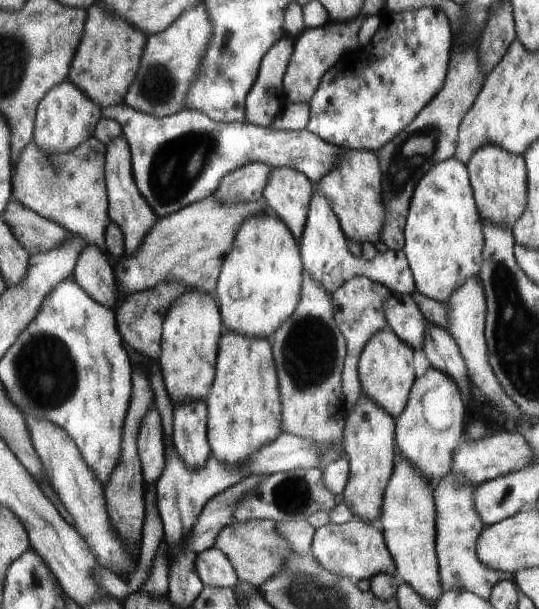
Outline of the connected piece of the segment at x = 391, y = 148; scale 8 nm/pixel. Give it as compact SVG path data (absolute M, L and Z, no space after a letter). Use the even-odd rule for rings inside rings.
M478 37L474 41L463 42L468 49L454 49L454 66L449 65L450 74L445 78L437 96L417 114L416 120L394 137L384 149L379 150L381 173L384 175L384 189L381 197L385 199L385 229L382 229L381 240L389 249L403 250L405 246L405 222L412 208L412 198L418 181L437 165L456 154L459 128L465 114L476 103L477 94L484 88L486 72L480 66L478 54Z

